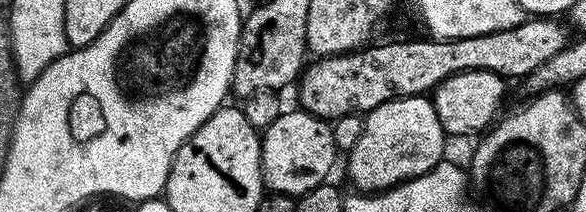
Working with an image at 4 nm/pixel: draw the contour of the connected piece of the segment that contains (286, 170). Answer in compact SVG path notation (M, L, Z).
M303 108L282 112L274 124L262 132L260 140L260 171L264 174L264 185L271 192L282 192L299 196L310 192L310 188L325 185L328 173L336 162L338 151L334 144L332 127L323 118L316 118Z

